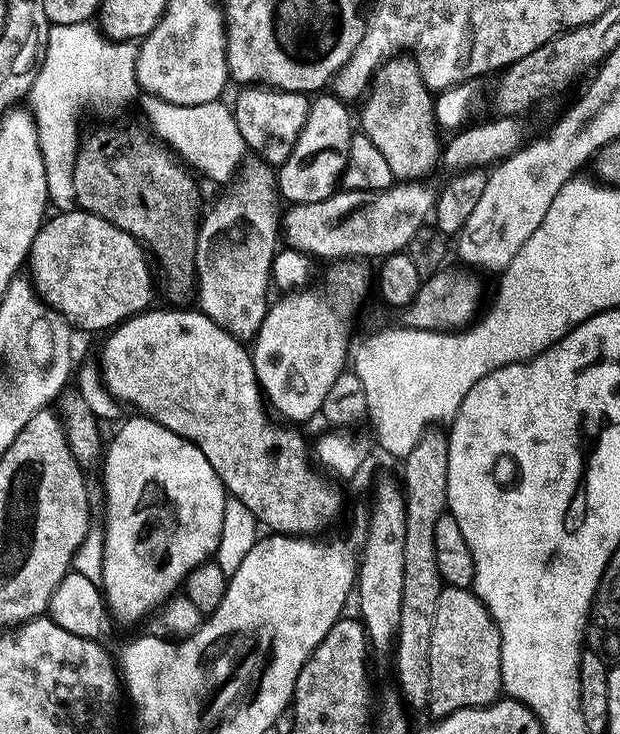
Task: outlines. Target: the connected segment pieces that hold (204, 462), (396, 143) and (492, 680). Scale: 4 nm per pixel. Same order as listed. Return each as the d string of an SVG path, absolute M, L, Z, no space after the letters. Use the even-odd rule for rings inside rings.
M143 414L133 415L133 420L128 420L116 432L116 437L106 444L106 451L102 456L102 470L104 468L104 569L102 570L102 593L106 601L107 611L120 624L136 624L140 619L151 617L168 600L181 591L182 585L194 569L202 563L211 561L216 554L219 540L222 538L223 512L229 495L224 490L224 483L218 478L214 466L186 438L174 434L174 430L166 430L156 420Z
M401 54L398 56L391 56L385 64L378 69L375 74L372 76L372 85L369 86L366 95L363 97L362 103L359 105L360 116L358 112L358 128L363 135L366 135L370 138L370 142L374 142L374 146L378 146L378 150L382 150L382 155L386 158L386 163L390 165L390 170L392 171L393 177L397 181L407 182L410 180L424 180L428 178L428 175L435 170L436 164L441 163L442 160L442 139L440 140L440 135L442 135L441 129L438 127L436 122L436 106L434 103L433 93L429 90L424 84L424 79L420 73L420 68L417 66L415 59L411 55Z
M441 587L438 594L438 614L434 614L434 634L430 638L430 698L428 699L427 715L432 718L449 716L460 708L484 708L488 704L493 704L495 700L501 699L502 689L502 638L498 626L494 622L492 615L488 613L488 607L476 597L476 593L471 588L449 588Z

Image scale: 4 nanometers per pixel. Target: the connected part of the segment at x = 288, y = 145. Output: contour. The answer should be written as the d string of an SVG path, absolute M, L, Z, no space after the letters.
M244 86L239 91L234 111L238 130L242 130L245 149L252 151L253 148L256 151L253 153L265 163L273 166L284 164L286 158L290 158L294 144L298 142L302 128L306 126L309 97L303 92L291 92L267 86Z

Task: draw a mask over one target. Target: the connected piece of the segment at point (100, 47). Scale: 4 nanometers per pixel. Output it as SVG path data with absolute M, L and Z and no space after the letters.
M87 20L49 27L46 58L26 100L38 130L38 144L46 166L48 199L53 209L70 212L77 207L72 175L76 153L82 143L80 115L87 108L116 112L141 91L136 81L137 49L135 43L108 39L95 23Z

